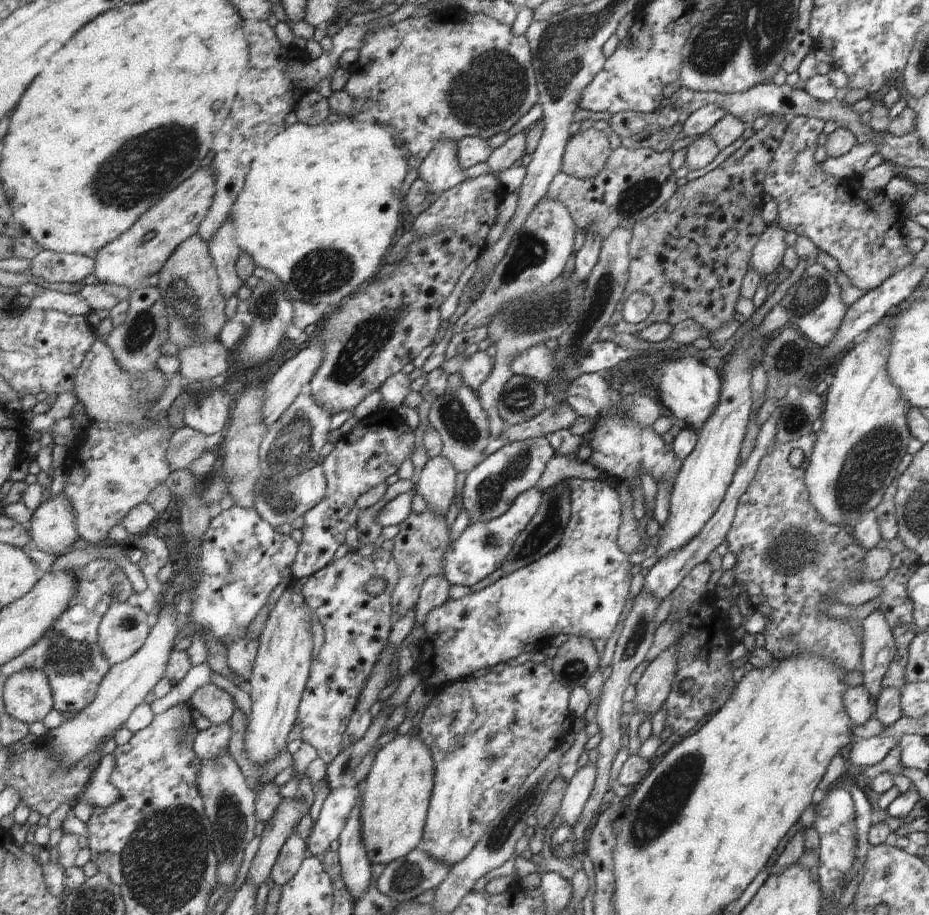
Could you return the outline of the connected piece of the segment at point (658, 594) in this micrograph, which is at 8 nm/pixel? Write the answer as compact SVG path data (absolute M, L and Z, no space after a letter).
M775 408L775 412L771 414L771 418L769 418L765 424L761 424L759 434L755 436L755 446L753 446L749 458L745 460L743 466L739 466L739 468L735 470L733 480L731 480L731 484L729 484L729 488L727 488L727 492L725 492L725 496L723 496L723 502L717 506L717 510L715 510L713 516L705 522L705 526L699 530L699 534L693 536L693 538L691 538L685 546L681 546L679 550L673 550L673 552L669 552L667 556L659 558L659 560L649 568L649 574L647 574L645 580L643 580L643 590L649 592L657 602L663 602L663 598L667 598L667 596L685 580L685 576L689 576L689 572L691 572L693 568L697 568L699 564L703 564L705 558L709 556L709 552L715 550L715 548L725 540L725 534L729 532L731 522L733 522L733 518L735 518L737 500L739 500L741 494L745 494L749 482L753 480L753 476L755 476L755 472L757 472L757 466L759 466L761 458L765 456L765 448L769 446L771 440L775 440L775 428L777 428L777 420L779 420L779 412L781 412L781 408Z

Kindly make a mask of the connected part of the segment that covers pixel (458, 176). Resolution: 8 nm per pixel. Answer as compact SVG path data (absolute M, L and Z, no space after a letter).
M441 140L419 166L419 176L429 182L431 194L445 194L463 184L465 168L459 162L459 144L453 140Z

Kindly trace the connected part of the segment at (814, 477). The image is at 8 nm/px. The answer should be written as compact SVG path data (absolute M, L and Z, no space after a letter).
M887 312L875 326L867 330L867 336L863 342L855 344L837 364L833 378L829 382L829 388L823 394L823 424L817 432L817 442L811 452L811 460L807 464L805 472L805 490L809 492L809 500L819 512L823 520L829 524L841 526L841 524L855 524L859 516L867 510L875 510L879 502L883 500L885 488L893 484L895 468L899 460L907 454L907 442L913 440L909 426L907 426L907 412L911 410L909 402L901 396L899 388L891 384L891 378L887 374L887 356L891 346L891 332L893 332L895 316Z

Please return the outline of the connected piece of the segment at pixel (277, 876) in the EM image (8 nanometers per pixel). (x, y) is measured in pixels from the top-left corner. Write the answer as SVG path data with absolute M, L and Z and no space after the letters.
M293 834L287 842L287 846L281 850L281 856L273 868L273 882L283 888L287 886L295 876L297 872L301 870L303 862L309 858L309 844L307 840L301 840L297 834Z

